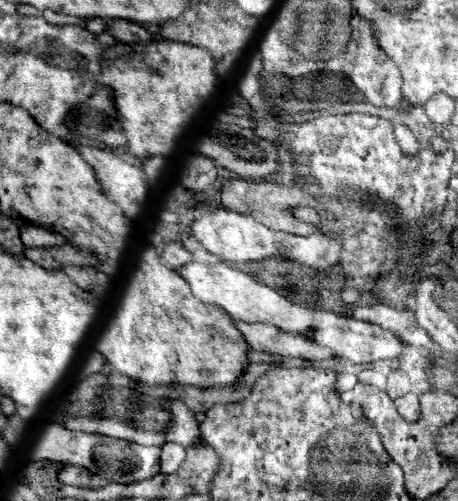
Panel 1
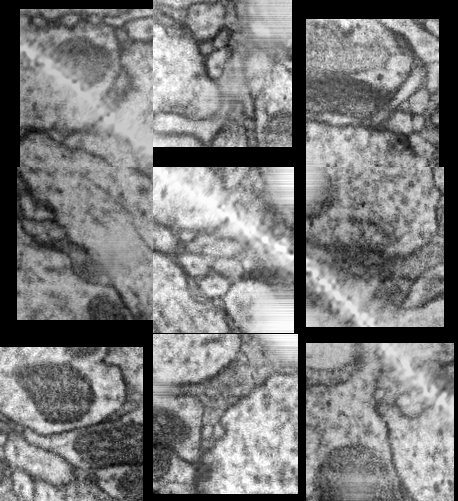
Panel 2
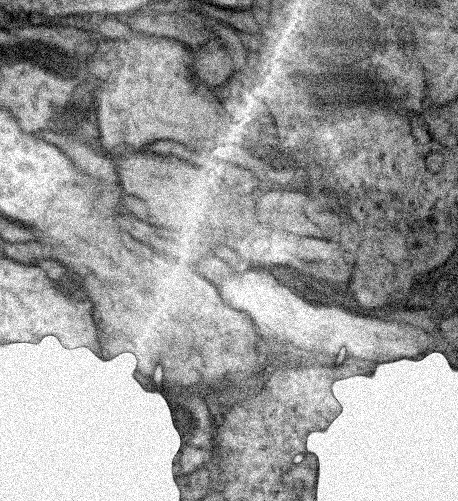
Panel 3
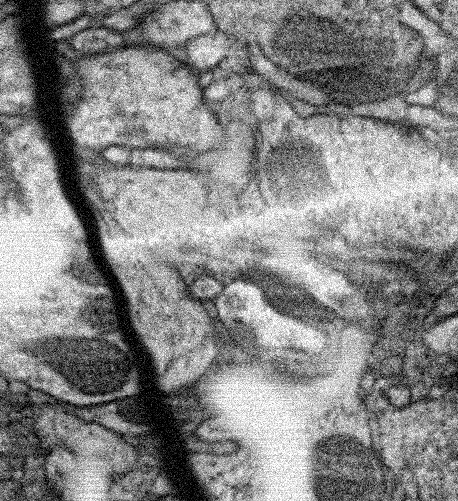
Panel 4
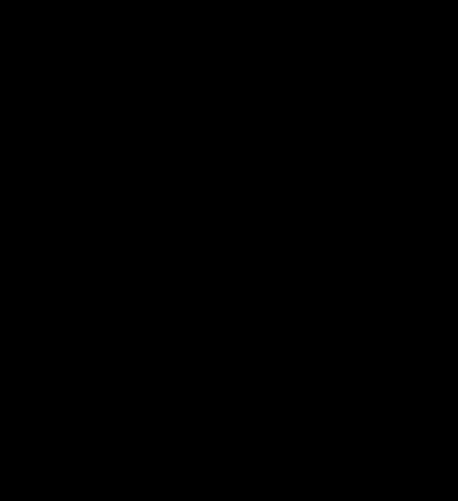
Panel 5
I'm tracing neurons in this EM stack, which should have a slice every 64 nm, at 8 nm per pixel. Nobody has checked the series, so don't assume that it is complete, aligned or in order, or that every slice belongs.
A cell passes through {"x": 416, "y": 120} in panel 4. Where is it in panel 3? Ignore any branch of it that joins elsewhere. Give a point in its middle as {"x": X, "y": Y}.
{"x": 331, "y": 27}

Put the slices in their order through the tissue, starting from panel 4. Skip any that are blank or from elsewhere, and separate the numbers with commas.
4, 2, 3, 1

